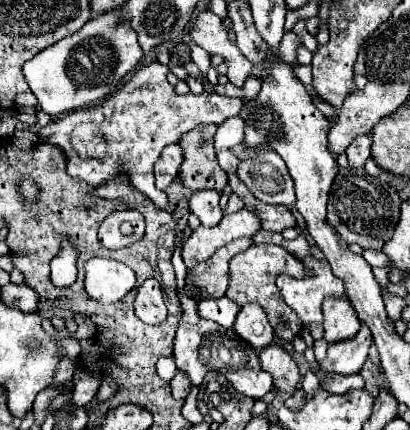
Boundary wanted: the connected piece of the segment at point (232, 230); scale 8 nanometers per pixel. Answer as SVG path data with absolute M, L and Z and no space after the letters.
M244 207L238 213L226 213L222 221L216 227L198 227L190 233L190 237L184 243L182 259L192 269L198 261L206 261L210 255L214 255L216 249L224 247L226 243L238 239L238 237L250 237L260 229L258 213L254 209Z

